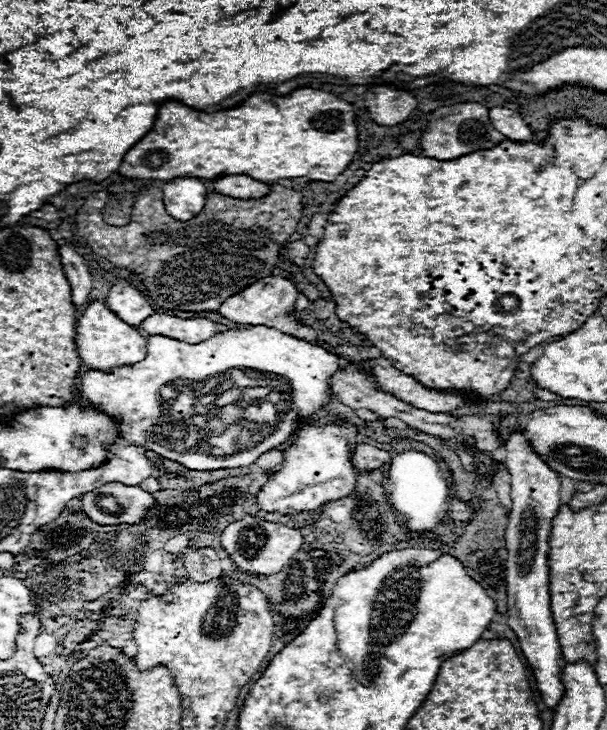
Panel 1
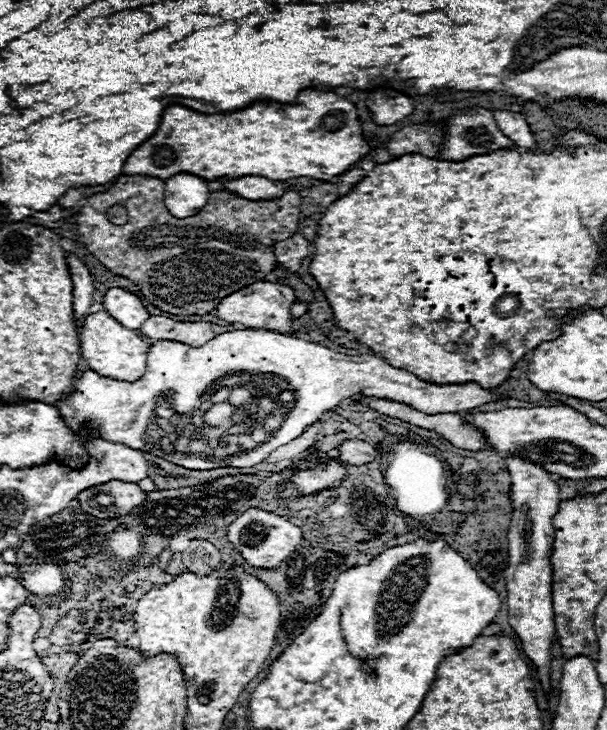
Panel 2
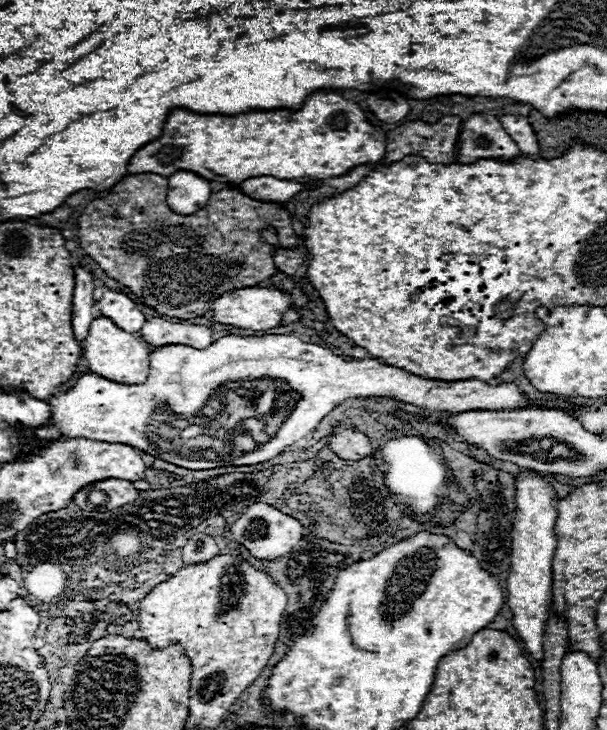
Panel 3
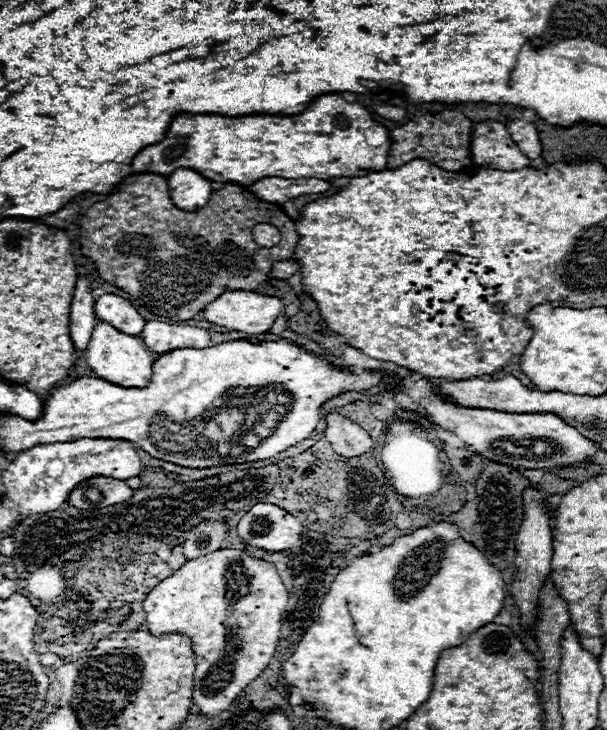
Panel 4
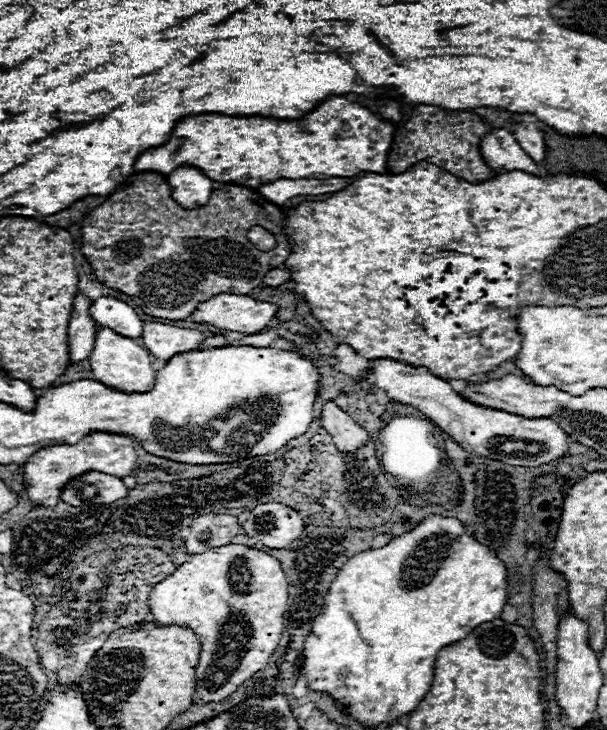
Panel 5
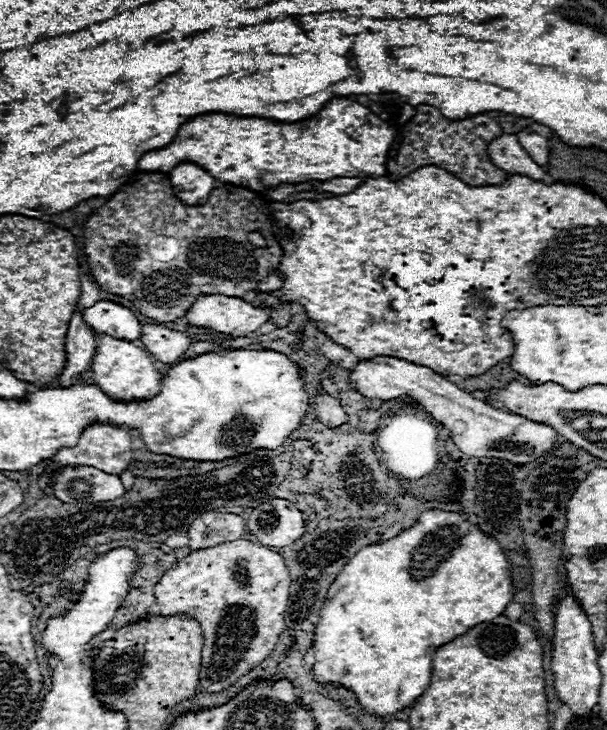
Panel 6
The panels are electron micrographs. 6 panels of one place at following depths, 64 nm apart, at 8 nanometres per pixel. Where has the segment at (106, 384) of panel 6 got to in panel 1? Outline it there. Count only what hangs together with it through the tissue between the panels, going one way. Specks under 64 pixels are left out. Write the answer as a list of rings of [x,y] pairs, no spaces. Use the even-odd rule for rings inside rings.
[[[100,300],[88,302],[84,312],[78,316],[74,342],[76,342],[76,352],[82,358],[82,362],[94,370],[104,370],[104,368],[112,368],[112,366],[120,366],[120,364],[140,362],[146,356],[146,338],[138,332],[138,328],[122,322],[106,306],[106,302],[100,302]]]

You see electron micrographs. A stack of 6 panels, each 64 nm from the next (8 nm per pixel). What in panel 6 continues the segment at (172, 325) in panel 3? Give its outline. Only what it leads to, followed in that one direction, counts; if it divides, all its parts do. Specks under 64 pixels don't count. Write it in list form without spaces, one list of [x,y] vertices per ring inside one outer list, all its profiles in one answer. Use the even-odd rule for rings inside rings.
[[[154,324],[142,326],[140,340],[142,340],[144,348],[156,360],[160,360],[164,364],[172,364],[194,342],[194,338],[184,332],[176,332],[176,330],[170,330],[164,326],[154,326]]]

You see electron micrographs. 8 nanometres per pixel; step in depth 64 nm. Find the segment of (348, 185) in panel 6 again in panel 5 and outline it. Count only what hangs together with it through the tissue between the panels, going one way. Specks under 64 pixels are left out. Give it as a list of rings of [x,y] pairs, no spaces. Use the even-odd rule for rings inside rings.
[[[328,178],[328,180],[276,180],[262,184],[258,190],[260,196],[268,198],[272,204],[286,204],[286,200],[298,196],[298,194],[326,194],[326,192],[338,192],[344,190],[350,184],[350,178]]]

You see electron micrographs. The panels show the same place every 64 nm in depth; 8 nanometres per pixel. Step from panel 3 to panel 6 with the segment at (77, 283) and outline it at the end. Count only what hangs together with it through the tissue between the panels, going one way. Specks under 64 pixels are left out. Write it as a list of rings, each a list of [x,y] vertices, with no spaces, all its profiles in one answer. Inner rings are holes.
[[[78,306],[72,314],[68,334],[66,334],[66,366],[60,374],[60,384],[70,386],[74,374],[82,374],[86,366],[92,362],[92,356],[96,352],[96,336],[92,328],[82,318],[82,308]]]

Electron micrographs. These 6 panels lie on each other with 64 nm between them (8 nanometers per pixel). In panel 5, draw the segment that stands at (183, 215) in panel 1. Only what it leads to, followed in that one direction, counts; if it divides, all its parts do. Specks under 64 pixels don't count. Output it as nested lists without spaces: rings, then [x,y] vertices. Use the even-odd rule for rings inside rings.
[[[180,166],[180,170],[174,170],[168,176],[168,184],[172,186],[172,198],[184,208],[204,206],[212,194],[212,180],[194,166]]]

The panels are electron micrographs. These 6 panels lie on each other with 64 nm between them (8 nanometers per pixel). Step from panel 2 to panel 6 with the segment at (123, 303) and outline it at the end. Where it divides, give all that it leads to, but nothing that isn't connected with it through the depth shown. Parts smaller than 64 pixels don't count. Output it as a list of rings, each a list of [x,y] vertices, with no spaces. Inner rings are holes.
[[[98,300],[94,306],[86,308],[84,320],[98,334],[108,334],[114,338],[124,338],[124,340],[140,338],[142,324],[134,316],[134,312],[110,300]]]

